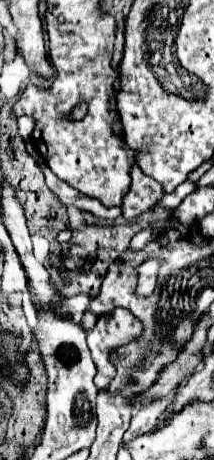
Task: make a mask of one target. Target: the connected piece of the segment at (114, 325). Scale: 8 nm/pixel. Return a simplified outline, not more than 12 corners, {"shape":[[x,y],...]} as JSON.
{"shape":[[115,309],[87,333],[103,391],[115,375],[113,349],[137,339],[141,321]]}

